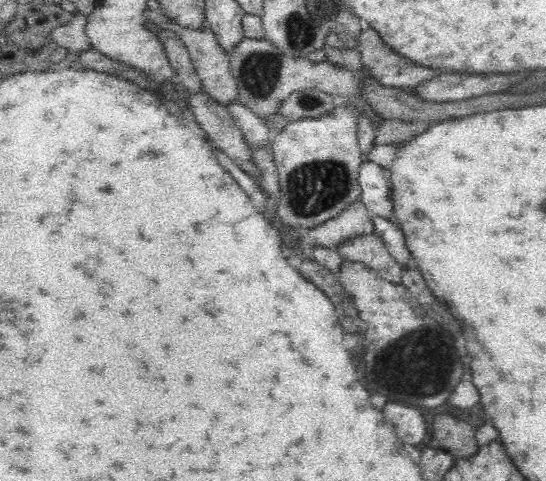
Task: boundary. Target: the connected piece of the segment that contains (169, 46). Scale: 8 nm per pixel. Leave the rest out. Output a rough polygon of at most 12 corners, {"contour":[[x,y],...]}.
{"contour":[[166,28],[160,39],[172,65],[173,79],[190,93],[202,89],[189,50],[180,36]]}

